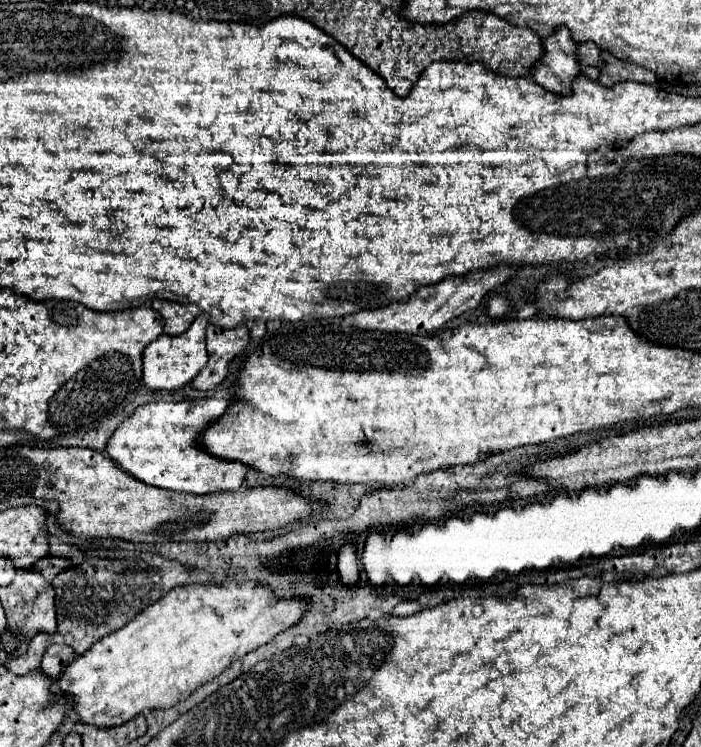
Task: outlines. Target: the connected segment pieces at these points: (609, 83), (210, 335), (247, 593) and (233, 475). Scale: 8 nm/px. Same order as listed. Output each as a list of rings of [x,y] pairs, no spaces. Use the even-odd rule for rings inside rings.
[[[603,51],[603,59],[607,65],[605,65],[605,69],[601,69],[599,83],[605,87],[613,87],[615,83],[621,83],[621,81],[637,81],[637,83],[655,83],[657,81],[653,71],[647,71],[641,65],[617,59],[615,55],[611,55],[607,51]]]
[[[245,323],[235,329],[223,329],[217,325],[207,327],[207,367],[193,379],[193,387],[201,391],[215,389],[229,373],[229,363],[249,343],[249,327]]]
[[[227,579],[225,585],[185,585],[175,587],[165,593],[157,603],[139,613],[131,623],[119,631],[103,637],[83,655],[77,655],[71,663],[65,665],[59,679],[55,679],[51,693],[69,695],[73,699],[71,711],[77,721],[93,727],[117,727],[131,721],[143,709],[167,709],[175,703],[181,703],[201,687],[205,681],[217,677],[231,661],[241,659],[243,655],[255,651],[257,647],[271,641],[281,631],[295,625],[301,615],[309,609],[309,603],[303,599],[279,599],[269,587],[263,587],[253,581],[235,583]]]
[[[207,397],[207,399],[189,399],[189,401],[181,401],[181,403],[145,403],[141,407],[137,407],[133,411],[131,417],[127,417],[109,437],[105,453],[107,457],[121,467],[123,471],[127,471],[131,477],[143,481],[145,485],[151,487],[159,487],[159,489],[169,489],[169,491],[185,491],[185,493],[195,493],[195,495],[207,495],[207,493],[221,493],[221,491],[239,491],[245,483],[245,473],[249,471],[247,465],[237,463],[237,461],[225,461],[225,459],[217,459],[209,453],[205,453],[197,439],[199,433],[207,427],[207,423],[211,423],[211,419],[217,419],[219,415],[223,415],[225,407],[229,407],[233,403],[233,397],[227,399],[215,399],[215,397]]]

